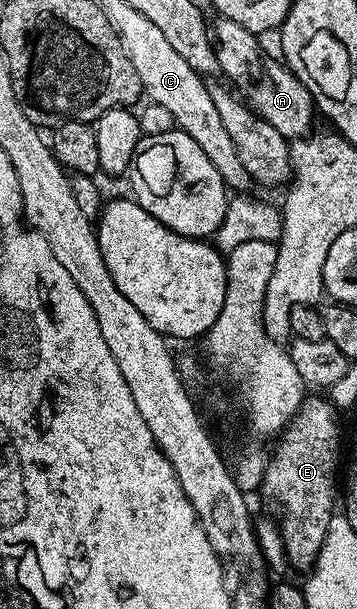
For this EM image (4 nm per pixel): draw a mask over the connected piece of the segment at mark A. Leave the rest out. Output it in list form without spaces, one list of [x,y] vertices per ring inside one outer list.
[[[218,17],[216,21],[215,38],[219,43],[216,47],[217,65],[220,73],[225,73],[233,81],[232,89],[244,99],[249,109],[267,120],[267,124],[271,124],[271,128],[279,131],[284,138],[294,140],[308,135],[315,115],[315,103],[305,85],[289,71],[288,66],[262,52],[257,35],[235,24],[235,20]]]

